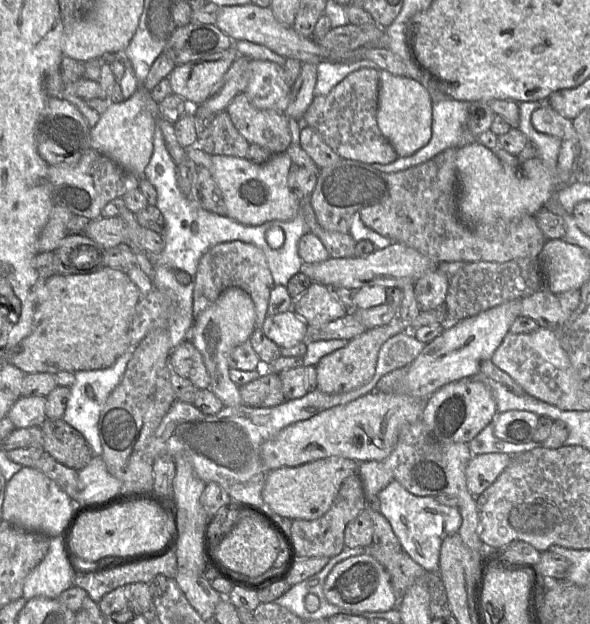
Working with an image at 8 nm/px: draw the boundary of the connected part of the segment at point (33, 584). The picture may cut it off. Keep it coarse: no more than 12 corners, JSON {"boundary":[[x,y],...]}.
{"boundary":[[59,535],[28,574],[22,597],[57,599],[74,585]]}

